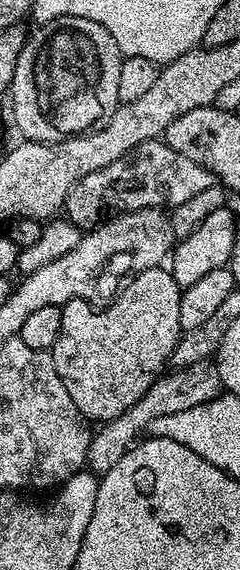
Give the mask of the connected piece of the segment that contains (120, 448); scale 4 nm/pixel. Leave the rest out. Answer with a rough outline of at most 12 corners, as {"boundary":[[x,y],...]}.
{"boundary":[[210,360],[163,373],[128,412],[101,423],[86,466],[107,474],[152,420],[223,390]]}

